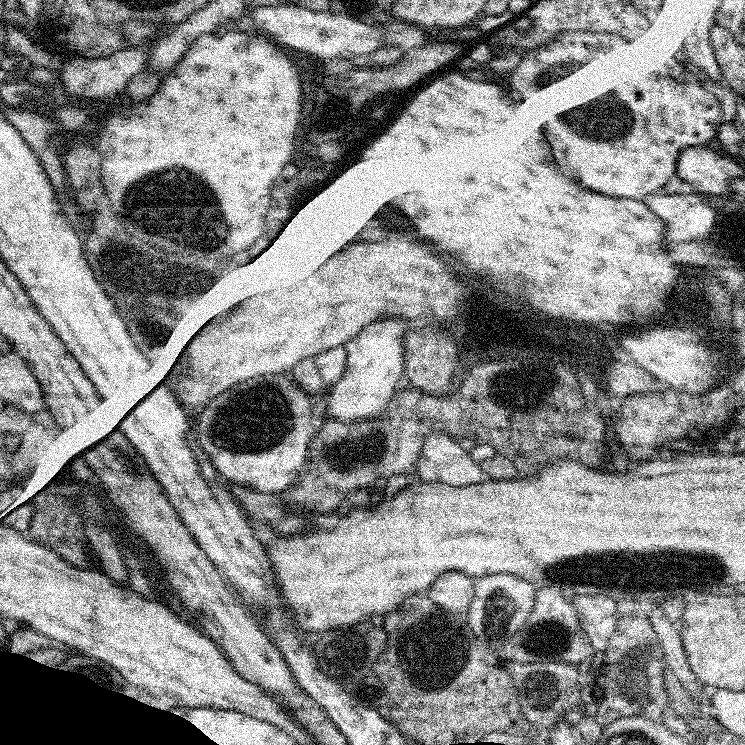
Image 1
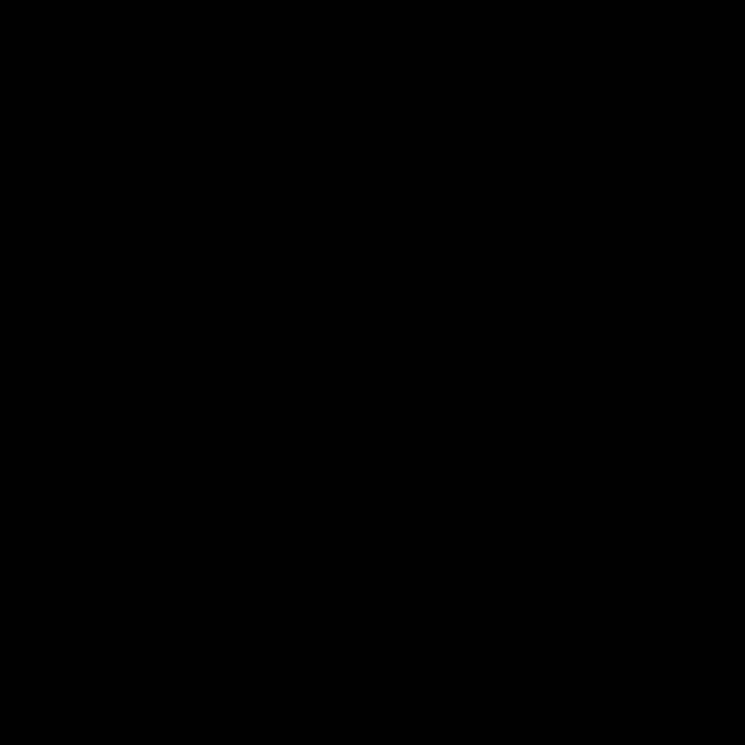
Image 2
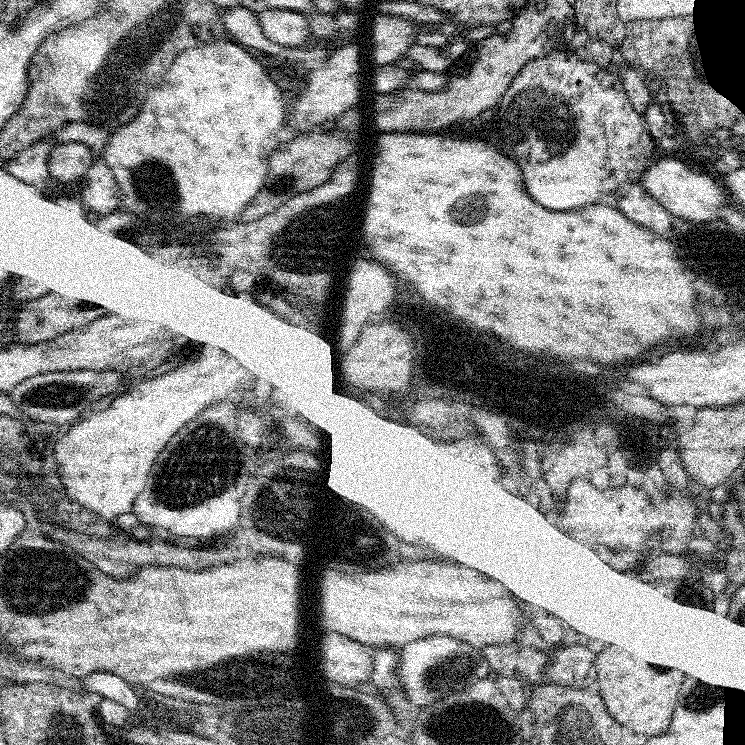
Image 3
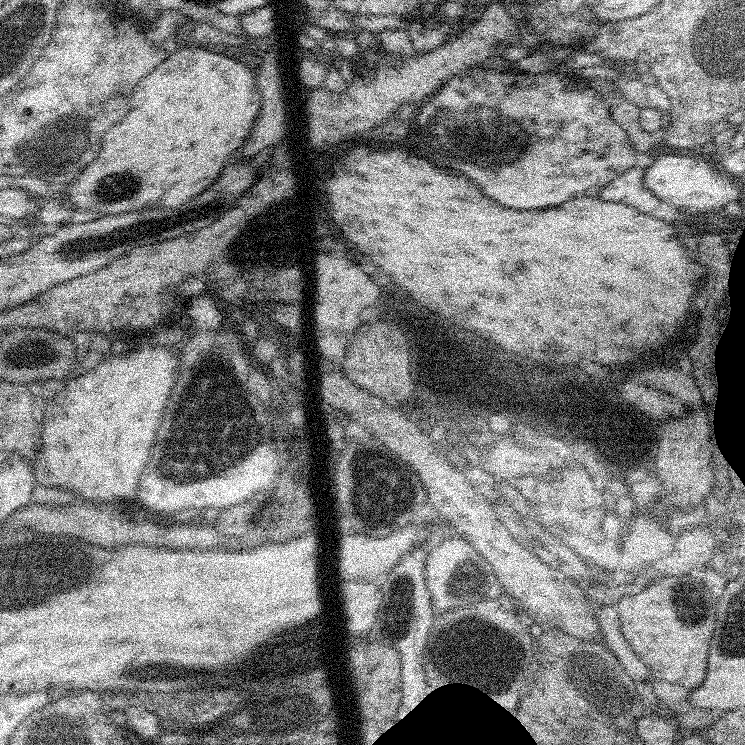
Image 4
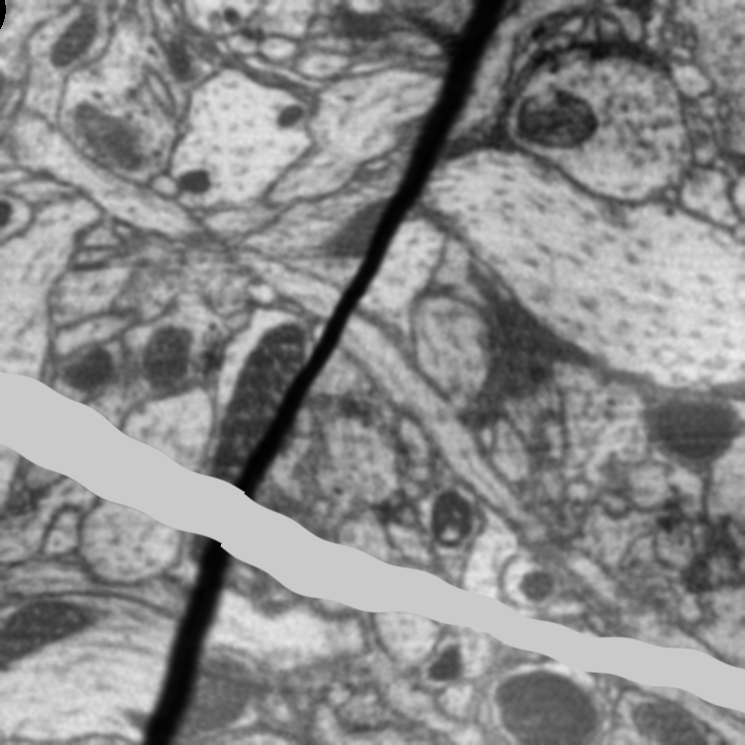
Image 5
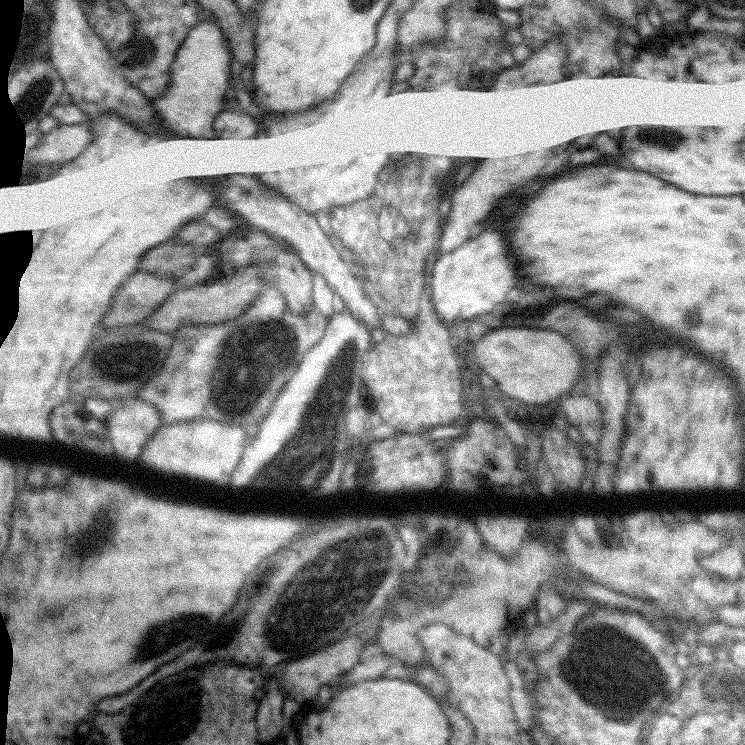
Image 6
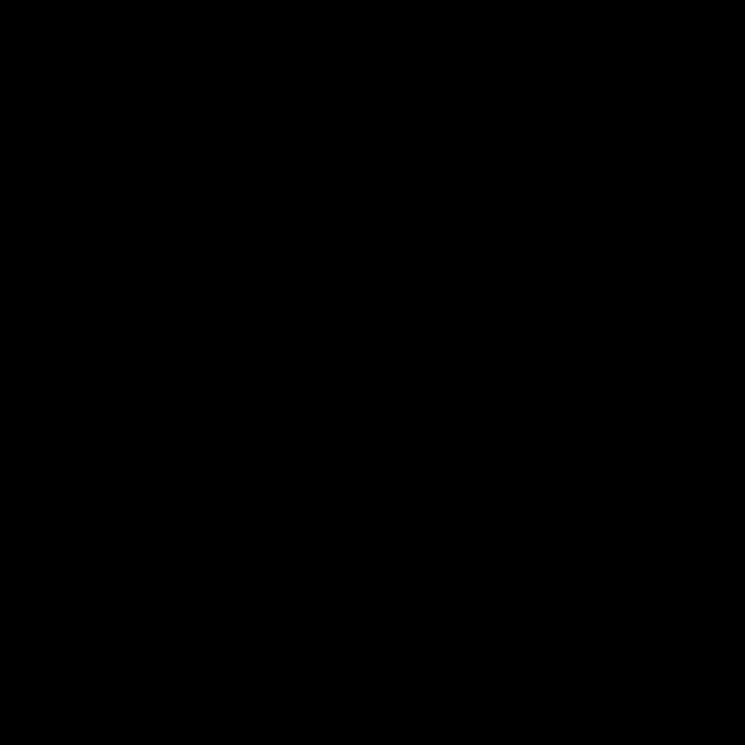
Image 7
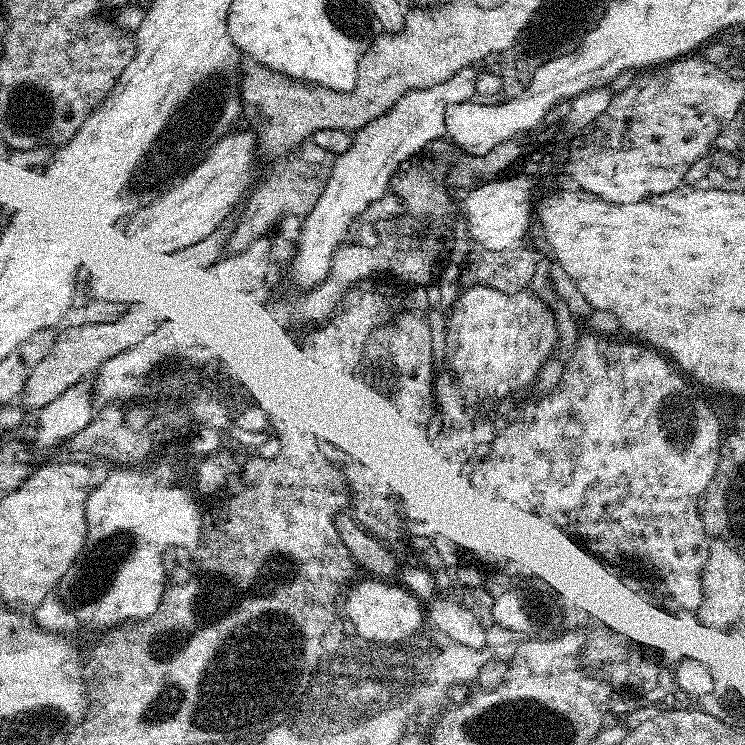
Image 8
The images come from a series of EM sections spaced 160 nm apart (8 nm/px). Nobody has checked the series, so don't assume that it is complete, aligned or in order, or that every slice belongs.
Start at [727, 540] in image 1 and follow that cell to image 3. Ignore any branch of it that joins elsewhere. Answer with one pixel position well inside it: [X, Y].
[279, 633]

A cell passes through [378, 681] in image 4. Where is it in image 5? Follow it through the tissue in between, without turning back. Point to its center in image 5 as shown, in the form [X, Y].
[454, 699]

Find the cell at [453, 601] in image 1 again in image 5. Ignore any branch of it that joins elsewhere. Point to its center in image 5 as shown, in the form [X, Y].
[407, 629]

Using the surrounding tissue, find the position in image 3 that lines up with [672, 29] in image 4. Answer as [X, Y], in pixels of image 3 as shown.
[678, 26]

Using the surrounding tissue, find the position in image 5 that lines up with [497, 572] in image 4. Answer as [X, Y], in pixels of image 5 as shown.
[571, 594]

